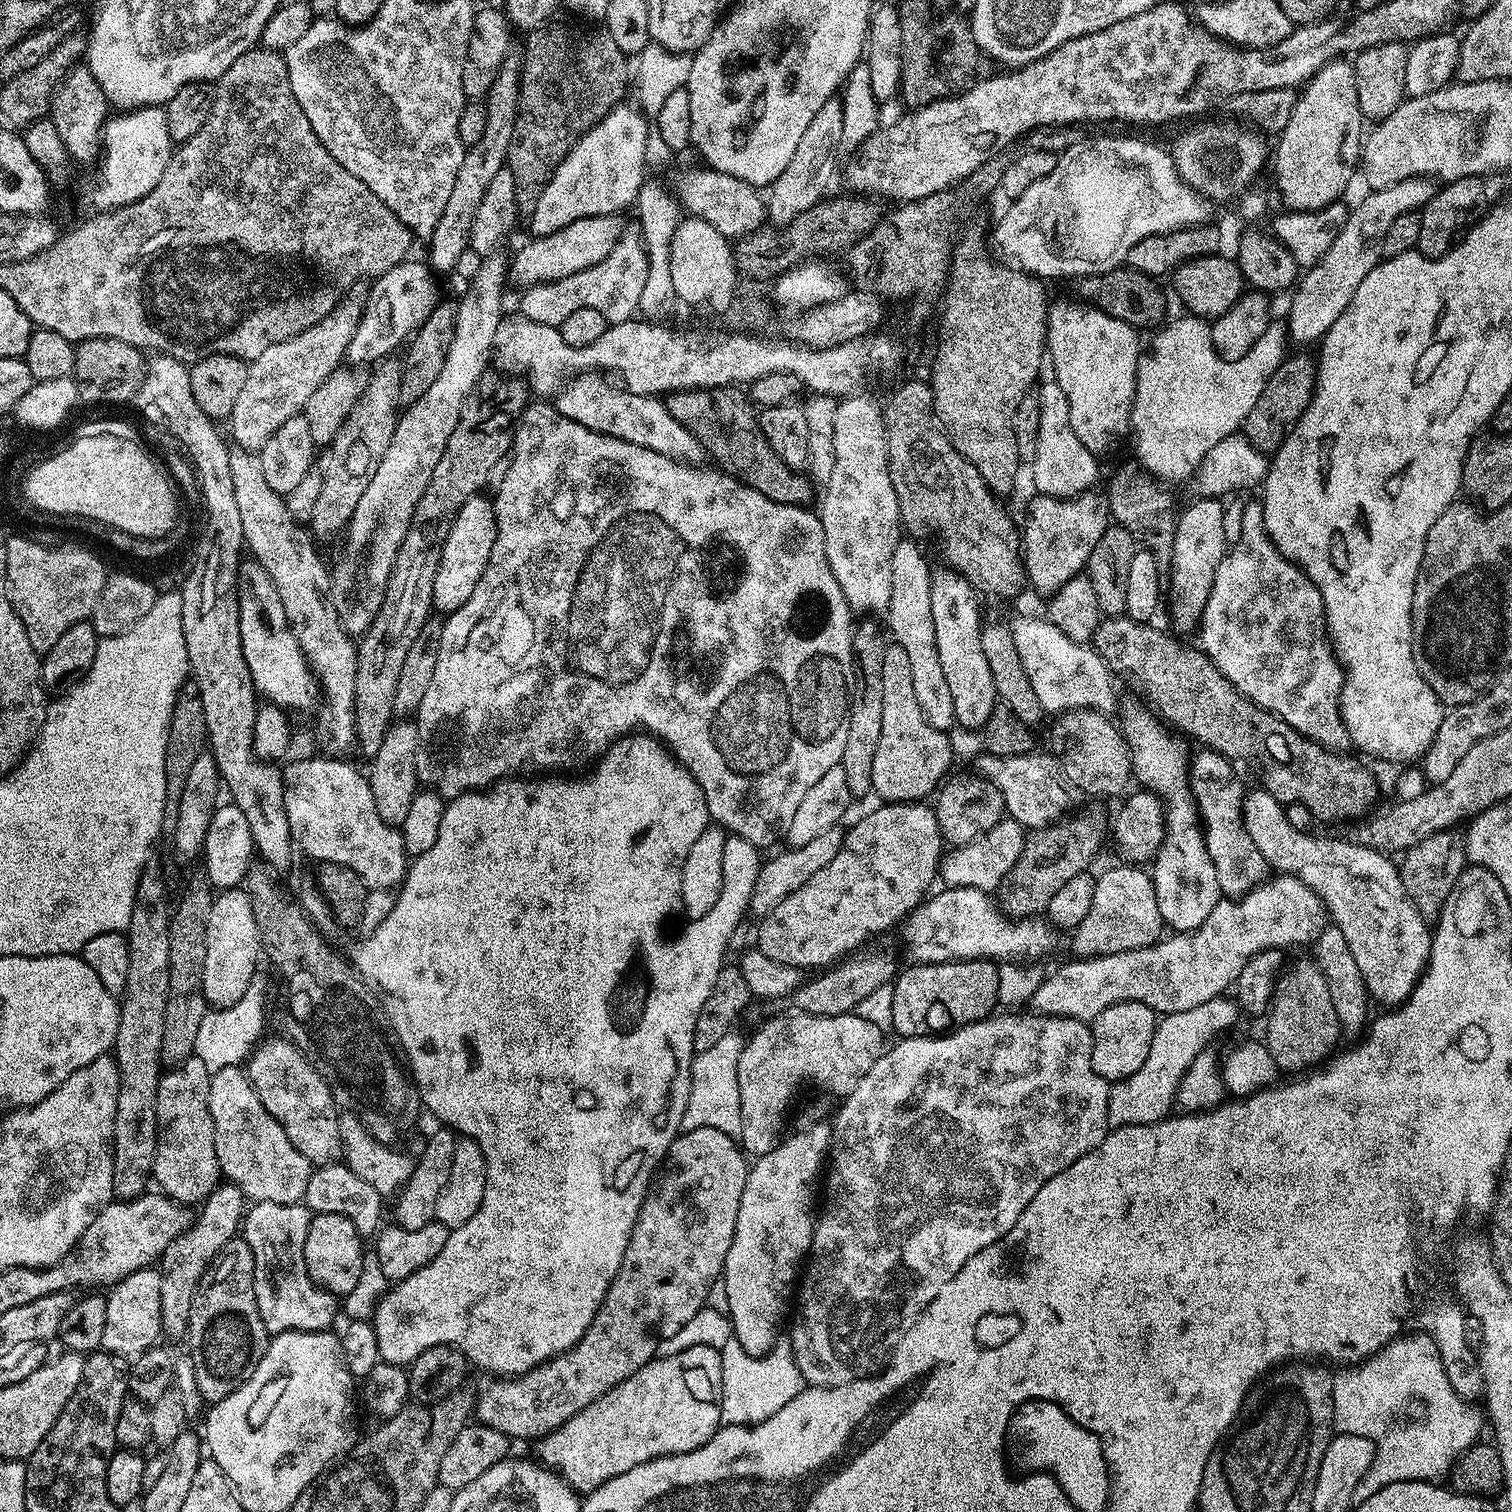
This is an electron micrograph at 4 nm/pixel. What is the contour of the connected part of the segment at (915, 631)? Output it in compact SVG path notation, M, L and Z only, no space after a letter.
M902 538L894 550L894 558L890 562L890 606L886 613L889 628L887 631L890 636L892 631L891 639L898 646L902 646L902 650L906 650L910 661L910 675L914 681L914 698L918 698L918 710L922 710L922 718L926 718L930 726L948 732L956 724L954 702L950 699L950 686L942 674L942 662L938 659L938 642L934 642L934 617L930 615L930 586L933 569L928 568L928 560L920 553L919 547L921 548L919 543Z

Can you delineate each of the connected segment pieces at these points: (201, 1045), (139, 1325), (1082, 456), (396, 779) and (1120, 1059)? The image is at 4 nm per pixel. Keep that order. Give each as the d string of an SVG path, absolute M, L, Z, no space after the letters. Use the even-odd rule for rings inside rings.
M260 978L246 986L246 994L234 1006L212 1008L198 1025L198 1038L194 1038L194 1055L205 1064L210 1073L223 1068L234 1068L247 1061L254 1045L264 1032L264 984Z
M155 1267L143 1268L118 1283L111 1285L106 1296L106 1328L102 1334L105 1352L121 1358L135 1358L147 1348L153 1347L160 1336L162 1313L162 1278Z
M1048 378L1048 381L1040 388L1040 409L1036 412L1036 421L1034 421L1036 429L1036 457L1030 461L1032 468L1032 480L1036 483L1035 491L1041 496L1057 496L1063 500L1067 500L1070 496L1081 496L1083 492L1089 491L1093 487L1092 484L1099 474L1098 457L1090 450L1086 450L1086 446L1082 446L1082 442L1078 440L1078 434L1074 434L1074 426L1070 426L1070 406L1066 402L1066 394L1062 394L1062 386L1058 386L1055 378Z
M400 718L388 725L382 746L378 746L378 754L370 757L372 769L367 769L366 775L370 794L374 794L374 807L382 822L404 826L412 812L412 803L416 800L416 788L418 789L416 751L419 741L415 723L411 719Z
M1122 1001L1102 1010L1090 1027L1092 1030L1090 1064L1103 1080L1115 1082L1134 1074L1146 1060L1157 1017L1151 1008L1134 1001Z

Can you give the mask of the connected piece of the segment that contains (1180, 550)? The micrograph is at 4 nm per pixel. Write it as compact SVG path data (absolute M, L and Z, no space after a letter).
M1204 498L1196 500L1188 509L1181 511L1176 517L1176 533L1174 534L1174 550L1172 551L1172 628L1176 634L1197 631L1200 616L1204 613L1206 602L1210 598L1210 590L1214 586L1214 570L1218 570L1218 562L1222 562L1224 553L1229 547L1226 533L1222 526L1224 504L1219 499Z

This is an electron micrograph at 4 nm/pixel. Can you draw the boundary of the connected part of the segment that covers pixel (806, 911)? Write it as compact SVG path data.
M924 802L902 804L881 803L881 808L868 812L856 825L844 833L842 850L834 854L827 866L812 875L804 885L798 886L794 894L782 898L767 916L759 921L755 947L766 958L794 966L801 970L824 970L841 958L855 953L863 940L884 932L907 917L908 913L929 895L932 879L937 879L942 859L942 837L938 818L931 807Z

